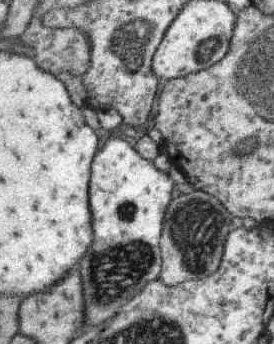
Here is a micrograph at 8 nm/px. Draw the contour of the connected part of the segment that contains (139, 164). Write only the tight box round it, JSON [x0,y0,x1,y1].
[78,138,174,328]

